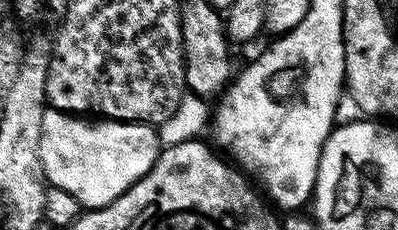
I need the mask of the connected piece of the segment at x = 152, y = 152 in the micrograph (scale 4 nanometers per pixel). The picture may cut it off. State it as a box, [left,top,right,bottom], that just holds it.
[41,109,161,209]

